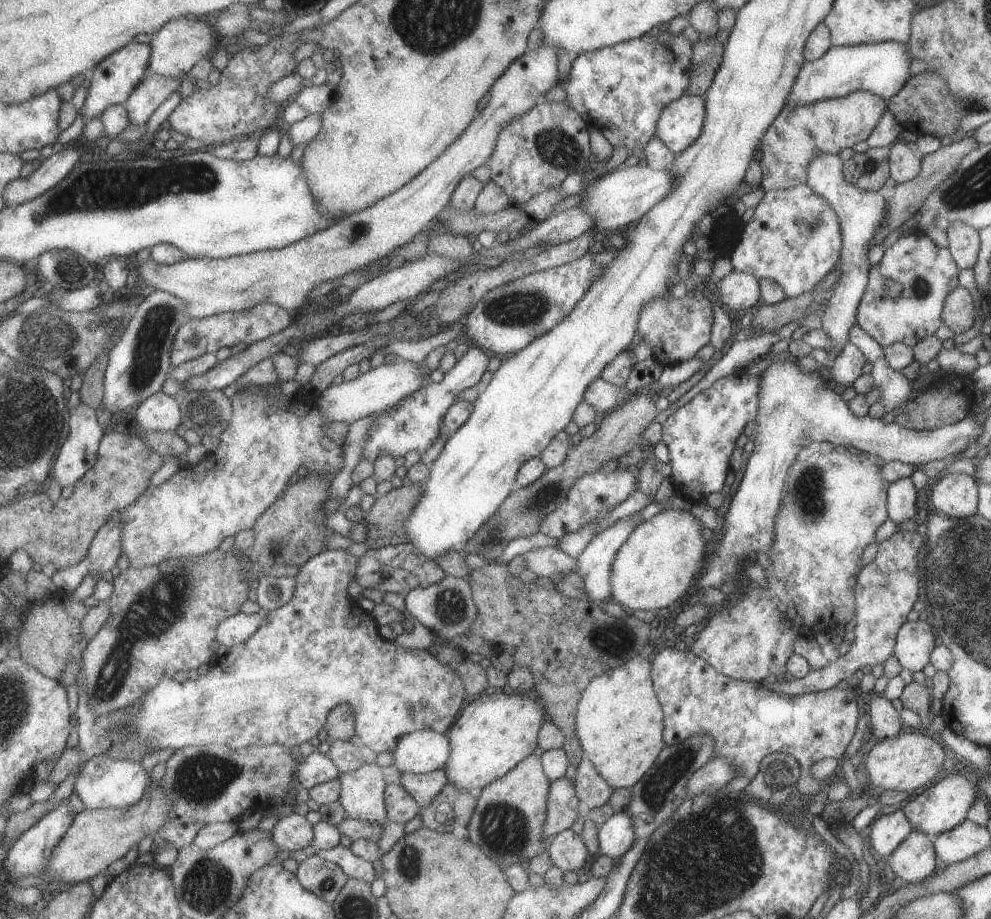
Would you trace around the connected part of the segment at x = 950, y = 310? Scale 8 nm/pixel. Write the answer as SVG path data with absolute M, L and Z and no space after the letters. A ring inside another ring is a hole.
M958 286L945 297L940 319L954 335L971 328L974 316L973 298L966 288Z

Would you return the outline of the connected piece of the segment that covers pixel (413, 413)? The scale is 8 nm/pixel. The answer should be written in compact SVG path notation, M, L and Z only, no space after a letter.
M469 348L455 362L453 367L443 375L438 383L429 383L420 390L407 395L401 405L392 414L376 413L376 421L371 425L368 439L363 447L362 459L374 461L379 452L389 453L394 458L404 456L410 450L417 450L423 454L425 450L437 439L438 424L445 414L446 408L455 401L456 394L464 388L479 384L479 378L487 370L488 352L482 348Z

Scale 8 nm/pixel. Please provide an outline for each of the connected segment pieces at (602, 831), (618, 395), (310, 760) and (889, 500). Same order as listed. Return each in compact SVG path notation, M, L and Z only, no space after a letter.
M613 813L598 826L598 847L609 858L621 858L633 844L634 828L631 817L623 813Z
M599 376L585 389L582 399L593 406L594 410L610 413L627 403L635 393L628 390L625 385L612 385Z
M314 749L300 760L297 770L298 784L299 787L309 790L312 786L334 779L339 773L327 754Z
M910 477L890 482L886 486L886 493L886 509L890 520L899 524L909 518L913 519L917 512L917 491Z

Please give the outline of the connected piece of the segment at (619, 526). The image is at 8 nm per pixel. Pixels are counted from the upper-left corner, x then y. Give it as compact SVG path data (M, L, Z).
M632 515L613 521L608 527L601 529L592 536L592 539L584 546L579 556L576 556L577 564L575 572L581 576L586 590L586 598L601 603L611 600L610 594L610 568L618 548L625 542L625 539L641 523L640 516Z

